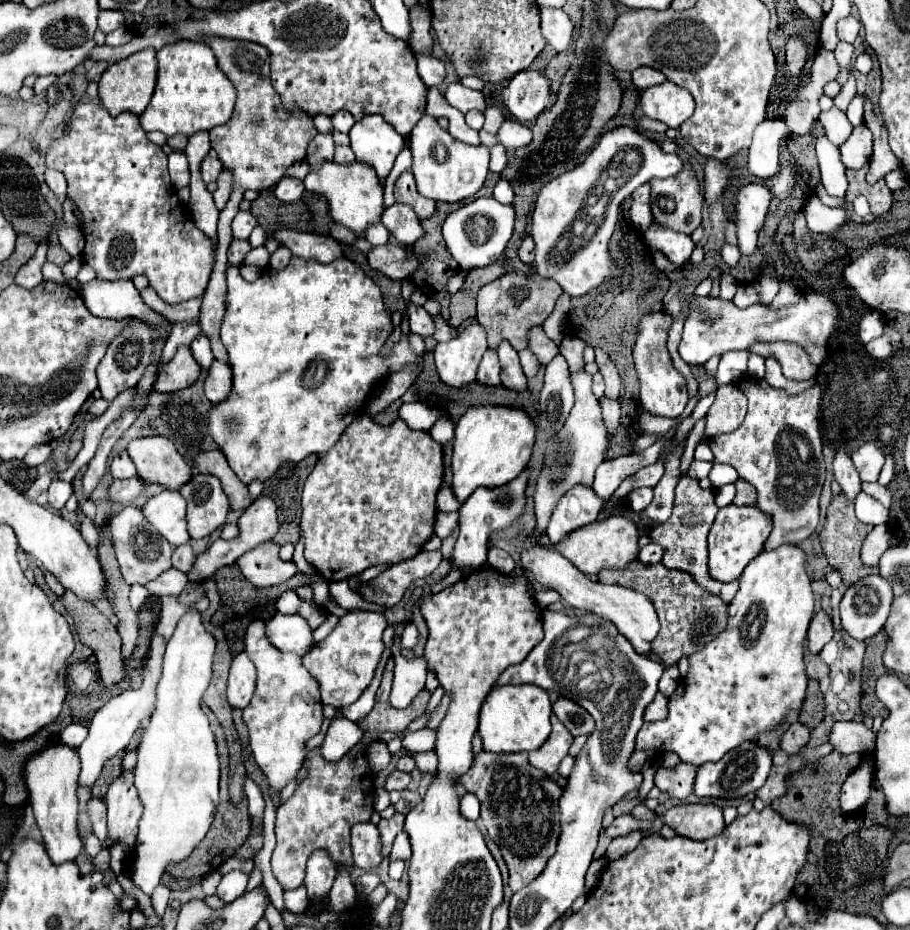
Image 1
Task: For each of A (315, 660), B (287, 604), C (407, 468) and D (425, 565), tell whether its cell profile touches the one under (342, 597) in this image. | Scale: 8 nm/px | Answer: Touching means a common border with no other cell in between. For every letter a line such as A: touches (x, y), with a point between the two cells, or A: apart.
A: touches (366, 610)
B: apart
C: touches (338, 580)
D: touches (369, 602)

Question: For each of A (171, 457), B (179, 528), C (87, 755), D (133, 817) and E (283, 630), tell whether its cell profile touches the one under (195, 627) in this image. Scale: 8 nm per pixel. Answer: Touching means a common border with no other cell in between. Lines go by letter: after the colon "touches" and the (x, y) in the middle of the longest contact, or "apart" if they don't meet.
A: apart
B: apart
C: touches (157, 685)
D: touches (142, 809)
E: apart

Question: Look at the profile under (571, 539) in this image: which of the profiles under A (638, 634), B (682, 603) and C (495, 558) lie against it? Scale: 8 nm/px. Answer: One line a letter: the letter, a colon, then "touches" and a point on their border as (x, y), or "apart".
A: touches (564, 557)
B: touches (617, 568)
C: apart

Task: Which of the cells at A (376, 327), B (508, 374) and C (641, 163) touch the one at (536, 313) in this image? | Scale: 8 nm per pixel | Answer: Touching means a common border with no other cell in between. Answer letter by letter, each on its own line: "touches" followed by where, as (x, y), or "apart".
A: apart
B: touches (509, 344)
C: touches (547, 277)

